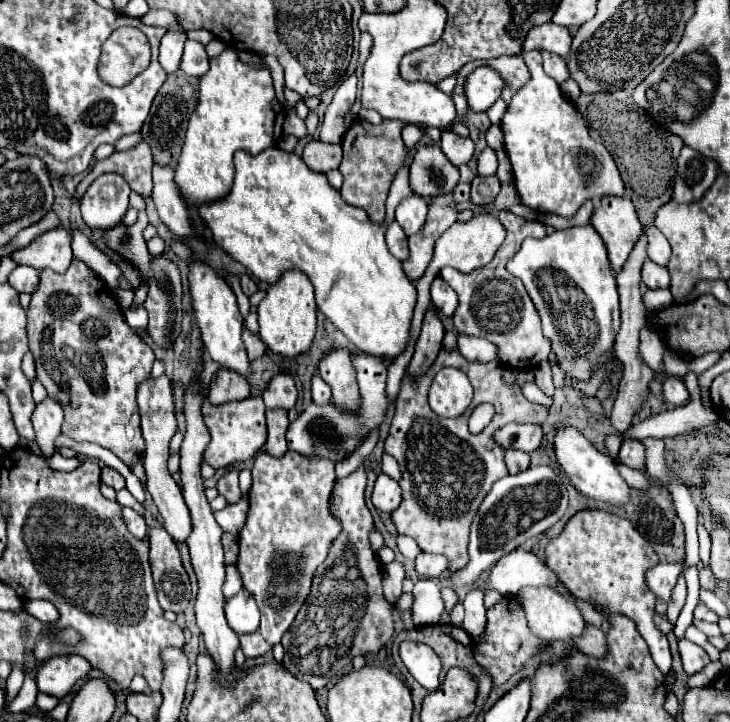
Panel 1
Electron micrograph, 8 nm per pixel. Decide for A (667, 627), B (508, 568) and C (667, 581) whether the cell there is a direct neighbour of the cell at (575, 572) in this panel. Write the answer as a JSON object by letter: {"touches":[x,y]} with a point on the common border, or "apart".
{"A":{"touches":[656,626]},"B":{"touches":[554,571]},"C":{"touches":[647,581]}}

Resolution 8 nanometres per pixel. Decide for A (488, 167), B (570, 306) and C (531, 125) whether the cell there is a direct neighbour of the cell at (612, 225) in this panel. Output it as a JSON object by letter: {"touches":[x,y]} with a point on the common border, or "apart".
{"A":"apart","B":{"touches":[605,246]},"C":{"touches":[611,195]}}

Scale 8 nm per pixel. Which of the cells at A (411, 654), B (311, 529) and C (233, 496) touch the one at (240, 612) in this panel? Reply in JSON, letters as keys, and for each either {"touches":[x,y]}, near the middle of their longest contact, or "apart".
{"A":"apart","B":{"touches":[257,606]},"C":"apart"}

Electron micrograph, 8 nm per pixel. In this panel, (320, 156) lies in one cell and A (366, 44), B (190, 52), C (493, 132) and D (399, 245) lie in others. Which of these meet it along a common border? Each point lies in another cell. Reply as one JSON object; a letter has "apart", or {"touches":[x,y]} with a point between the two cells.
{"A":"apart","B":"apart","C":"apart","D":"apart"}

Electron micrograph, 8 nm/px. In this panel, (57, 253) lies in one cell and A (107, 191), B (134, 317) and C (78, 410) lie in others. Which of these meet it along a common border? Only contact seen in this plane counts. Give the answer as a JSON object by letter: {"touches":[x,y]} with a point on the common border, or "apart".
{"A":"apart","B":"apart","C":{"touches":[58,272]}}

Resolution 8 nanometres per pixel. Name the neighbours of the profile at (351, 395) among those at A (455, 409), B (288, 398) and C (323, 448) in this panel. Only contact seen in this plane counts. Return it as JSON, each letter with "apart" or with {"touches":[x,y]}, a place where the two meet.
{"A":"apart","B":"apart","C":{"touches":[357,386]}}

